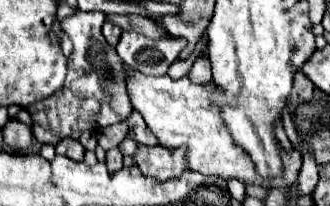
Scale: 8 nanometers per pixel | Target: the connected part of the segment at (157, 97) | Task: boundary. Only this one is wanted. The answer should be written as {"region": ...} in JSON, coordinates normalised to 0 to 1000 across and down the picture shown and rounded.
{"region":[[[382,330],[382,437],[400,485],[406,534],[418,534],[448,602],[455,641],[479,670],[479,699],[497,718],[545,718],[564,709],[564,806],[570,825],[606,835],[618,854],[667,854],[679,874],[721,864],[739,893],[788,893],[800,913],[812,903],[855,903],[855,893],[891,893],[909,806],[915,806],[915,748],[855,738],[861,767],[861,835],[867,864],[855,874],[794,874],[758,757],[703,680],[685,602],[667,583],[661,524],[636,495],[636,427],[624,408],[588,408],[576,379],[521,388],[503,369],[442,369],[418,340]]]}

